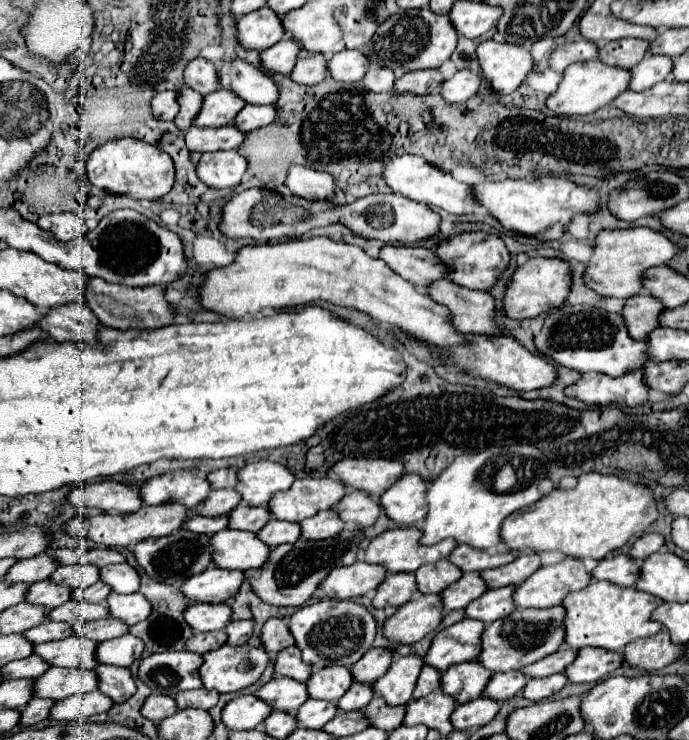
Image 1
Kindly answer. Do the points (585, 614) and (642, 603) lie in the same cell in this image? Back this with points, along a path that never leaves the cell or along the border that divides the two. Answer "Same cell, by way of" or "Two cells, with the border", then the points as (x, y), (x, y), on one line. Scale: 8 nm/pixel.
Same cell, by way of (586, 613), (612, 620)

